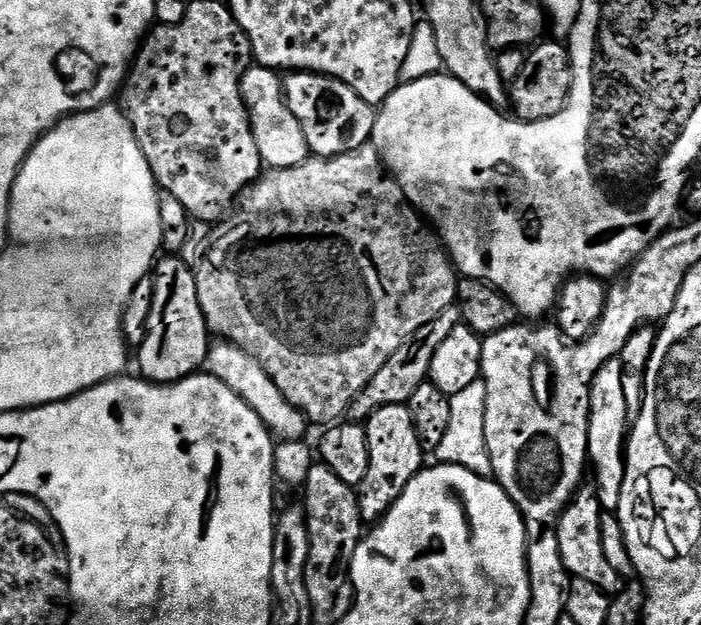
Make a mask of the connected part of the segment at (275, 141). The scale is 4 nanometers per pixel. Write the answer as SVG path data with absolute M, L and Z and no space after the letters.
M253 66L240 83L242 98L248 108L254 140L258 142L258 154L269 169L302 166L310 158L306 134L298 126L298 118L290 110L284 98L284 82L279 71Z

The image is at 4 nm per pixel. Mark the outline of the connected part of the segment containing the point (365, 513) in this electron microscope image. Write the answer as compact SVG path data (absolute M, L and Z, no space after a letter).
M390 404L382 406L366 421L368 445L370 446L370 468L366 478L362 478L358 489L360 515L365 521L379 521L380 517L392 508L392 503L400 497L420 469L425 467L426 450L418 442L414 430L414 418L410 418L407 404Z

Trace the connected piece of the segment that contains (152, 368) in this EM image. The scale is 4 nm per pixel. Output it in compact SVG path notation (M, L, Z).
M172 254L167 258L169 260L161 259L155 265L152 310L148 319L148 327L144 329L144 338L138 344L138 348L140 348L139 375L156 384L172 384L175 380L199 373L208 363L208 345L210 343L208 323L202 314L202 306L198 304L198 286L194 268L182 260L179 255Z

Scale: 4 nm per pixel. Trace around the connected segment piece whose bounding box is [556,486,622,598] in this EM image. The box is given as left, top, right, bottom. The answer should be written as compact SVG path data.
M581 487L568 503L568 507L560 513L556 521L556 537L558 538L558 550L562 554L562 562L569 577L594 582L598 590L602 590L611 598L622 586L622 579L608 563L603 550L601 513L602 509L596 497L595 487Z

